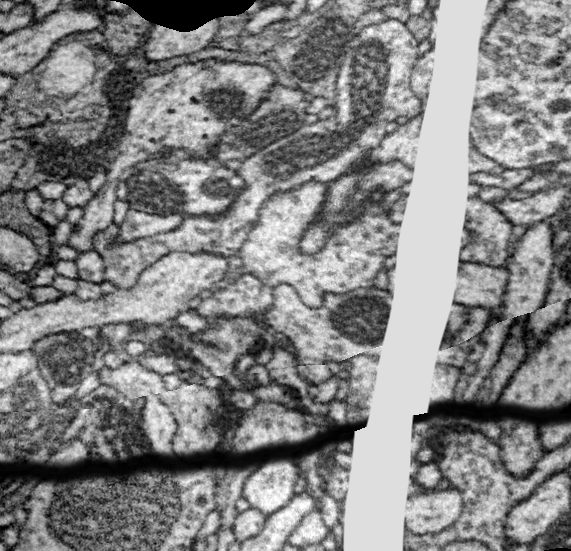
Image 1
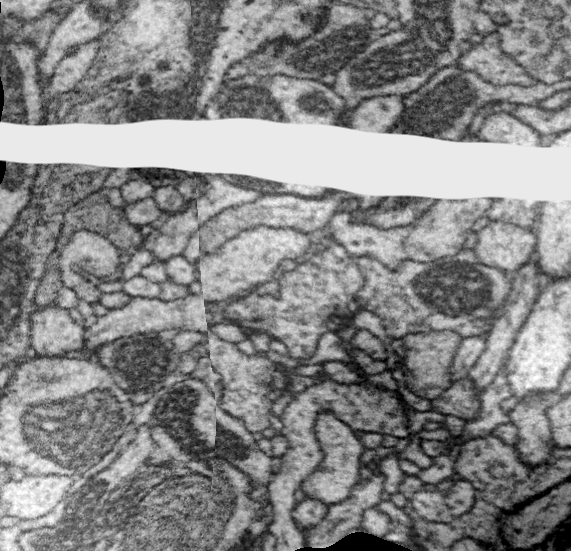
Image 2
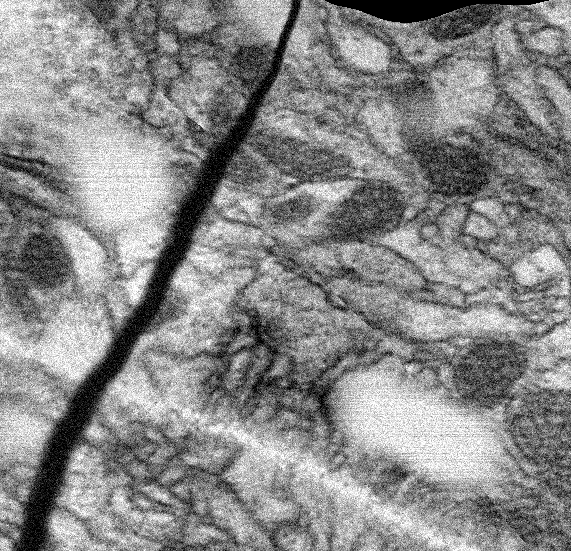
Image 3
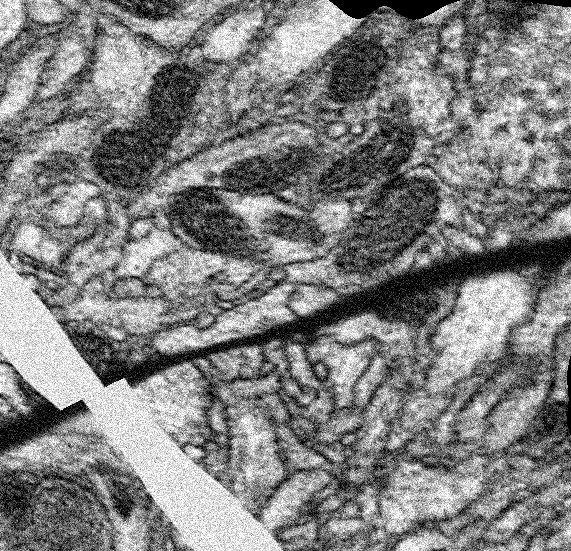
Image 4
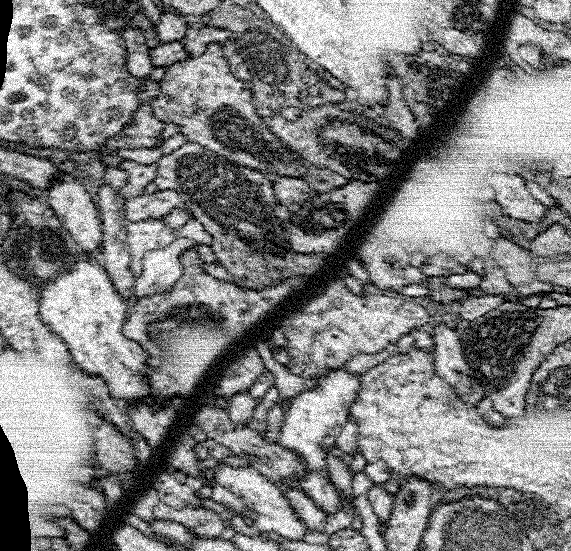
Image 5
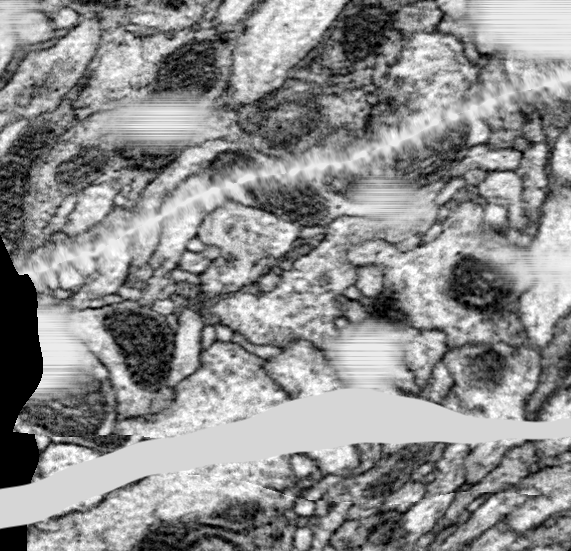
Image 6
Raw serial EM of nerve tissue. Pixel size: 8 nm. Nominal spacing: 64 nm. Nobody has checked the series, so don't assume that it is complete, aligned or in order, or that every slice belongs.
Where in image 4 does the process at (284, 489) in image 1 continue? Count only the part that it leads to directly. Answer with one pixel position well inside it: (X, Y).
(256, 461)

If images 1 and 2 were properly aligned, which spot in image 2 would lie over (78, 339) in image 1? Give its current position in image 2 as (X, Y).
(155, 343)

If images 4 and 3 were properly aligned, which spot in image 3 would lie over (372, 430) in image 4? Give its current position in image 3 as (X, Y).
(121, 422)

